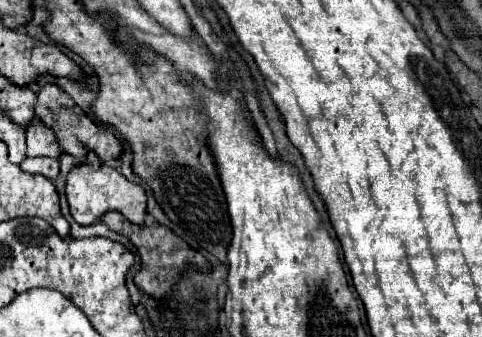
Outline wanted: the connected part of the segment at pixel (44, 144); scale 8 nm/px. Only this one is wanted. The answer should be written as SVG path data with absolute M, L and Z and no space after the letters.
M34 120L26 128L26 132L28 132L28 136L26 136L28 156L50 156L50 158L58 160L64 154L54 132L48 126L44 126L40 120Z

